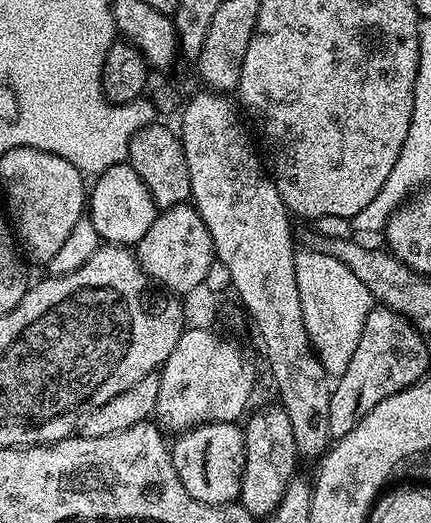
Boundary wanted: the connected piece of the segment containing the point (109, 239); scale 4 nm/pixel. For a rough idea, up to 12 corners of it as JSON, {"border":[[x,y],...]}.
{"border":[[125,162],[91,181],[86,216],[104,244],[135,246],[158,209]]}

